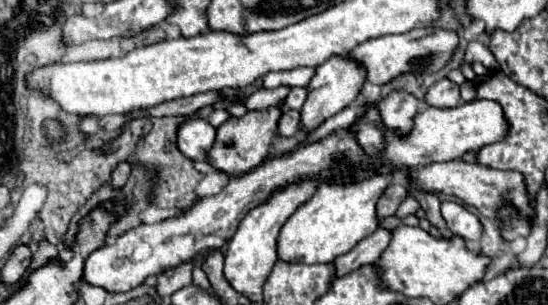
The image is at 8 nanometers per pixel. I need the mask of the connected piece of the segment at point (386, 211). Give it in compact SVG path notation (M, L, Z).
M395 172L393 174L393 184L383 192L383 196L377 202L377 216L379 218L387 218L387 216L395 216L399 204L407 198L407 188L405 188L405 178Z

